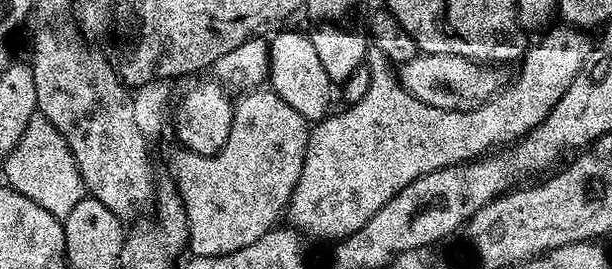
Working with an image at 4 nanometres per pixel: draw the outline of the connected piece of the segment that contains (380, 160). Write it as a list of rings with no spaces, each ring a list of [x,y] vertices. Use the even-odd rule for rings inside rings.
[[[556,22],[539,37],[537,44],[529,43],[522,57],[524,69],[516,77],[509,79],[504,87],[492,99],[469,112],[451,112],[434,106],[426,106],[426,102],[418,102],[414,94],[410,94],[400,84],[397,69],[392,60],[382,54],[382,50],[369,47],[367,67],[372,69],[370,90],[366,90],[366,98],[356,104],[347,105],[335,116],[329,114],[323,120],[315,121],[308,133],[306,158],[302,162],[302,174],[298,178],[298,186],[294,186],[294,194],[286,209],[286,220],[295,226],[305,237],[321,236],[324,240],[339,242],[344,237],[362,230],[398,190],[410,186],[410,182],[419,176],[430,174],[434,170],[449,168],[452,164],[467,164],[495,149],[497,146],[508,146],[520,140],[528,132],[533,132],[547,118],[550,110],[558,106],[558,98],[570,90],[570,82],[578,78],[578,70],[592,53],[593,37],[587,31],[573,28],[572,25]]]

